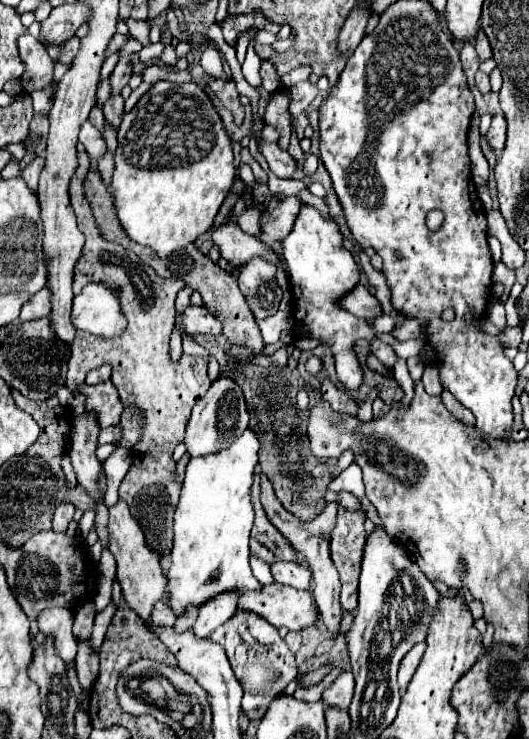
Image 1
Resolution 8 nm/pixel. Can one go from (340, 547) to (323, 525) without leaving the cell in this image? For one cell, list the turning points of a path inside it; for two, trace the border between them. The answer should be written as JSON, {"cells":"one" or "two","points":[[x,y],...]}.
{"cells":"two","points":[[340,506],[336,526],[334,526],[333,534],[330,534],[330,556],[339,572],[341,580],[340,600],[343,609]]}

